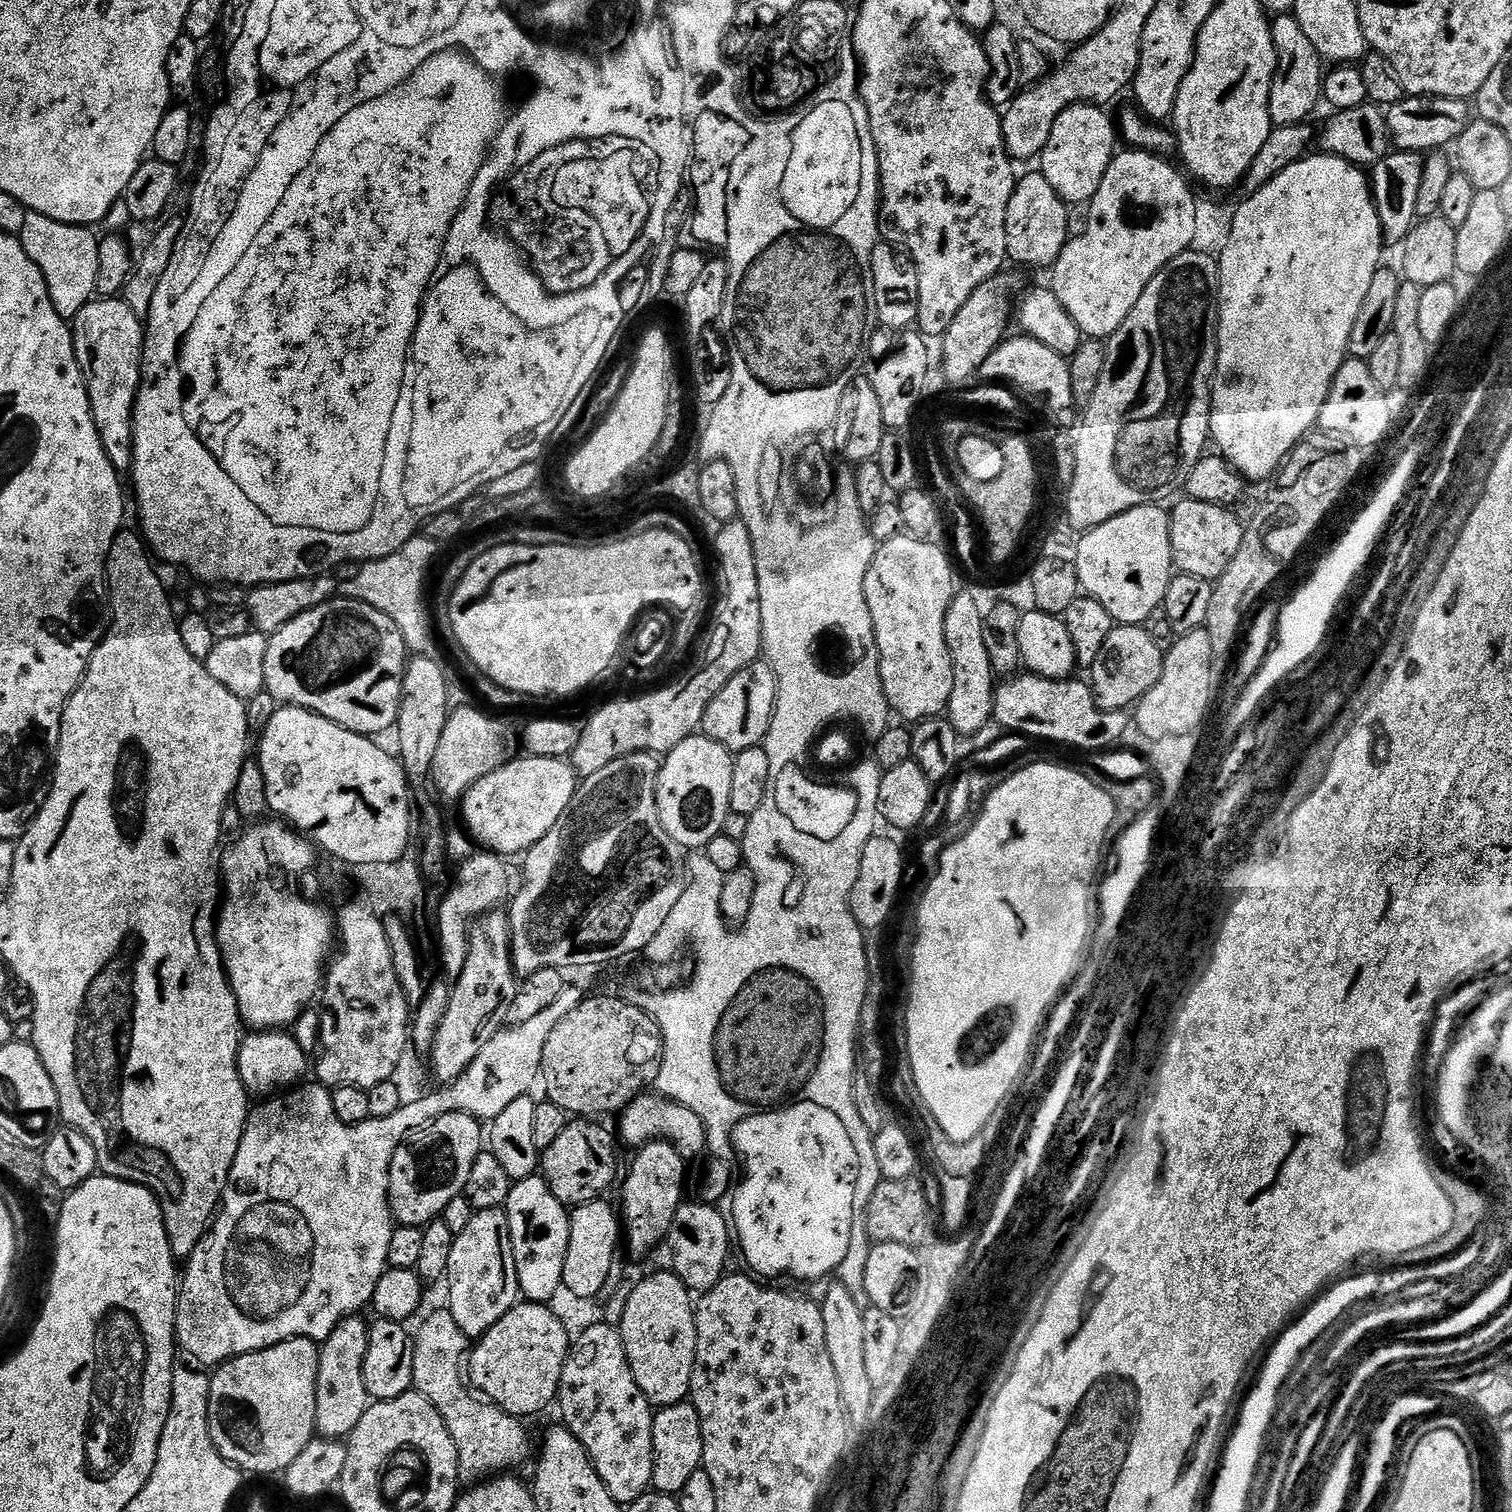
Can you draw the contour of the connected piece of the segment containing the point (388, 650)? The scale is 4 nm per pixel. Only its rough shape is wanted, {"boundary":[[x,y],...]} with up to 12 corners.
{"boundary":[[333,598],[268,636],[264,686],[376,738],[397,727],[398,626]]}

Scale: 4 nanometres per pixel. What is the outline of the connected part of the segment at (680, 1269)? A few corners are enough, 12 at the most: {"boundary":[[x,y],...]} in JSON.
{"boundary":[[682,1202],[666,1237],[671,1271],[693,1294],[726,1274],[730,1224]]}

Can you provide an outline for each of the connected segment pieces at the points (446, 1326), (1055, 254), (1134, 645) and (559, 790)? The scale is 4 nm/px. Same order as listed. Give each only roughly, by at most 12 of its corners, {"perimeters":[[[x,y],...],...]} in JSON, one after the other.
{"perimeters":[[[440,1306],[414,1332],[412,1388],[454,1438],[465,1485],[528,1456],[517,1417],[462,1375],[470,1337]],[[1033,170],[1006,206],[1008,260],[1051,269],[1069,205]],[[1143,626],[1113,627],[1090,669],[1102,710],[1139,704],[1165,649]],[[524,754],[459,801],[481,849],[524,854],[574,798],[567,759]]]}

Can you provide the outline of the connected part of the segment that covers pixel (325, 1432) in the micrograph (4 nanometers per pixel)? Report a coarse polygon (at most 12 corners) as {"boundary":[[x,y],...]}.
{"boundary":[[348,1316],[323,1341],[316,1430],[343,1441],[362,1422],[369,1321]]}

